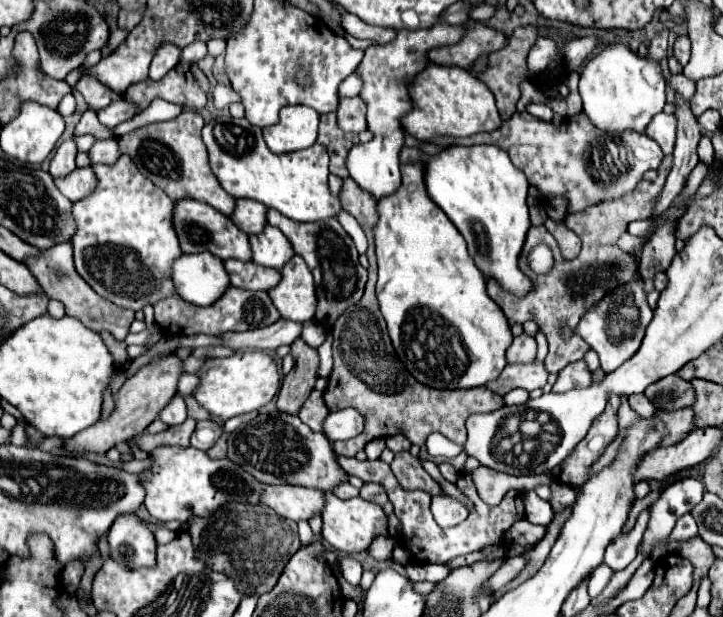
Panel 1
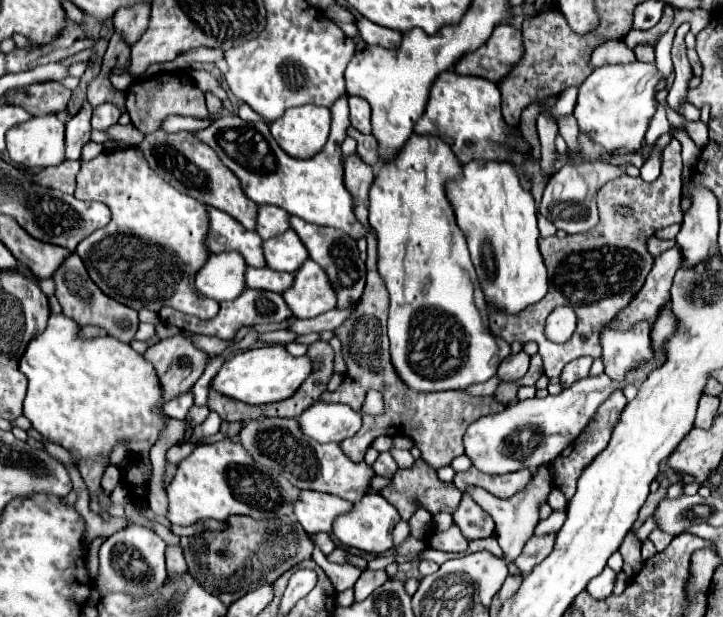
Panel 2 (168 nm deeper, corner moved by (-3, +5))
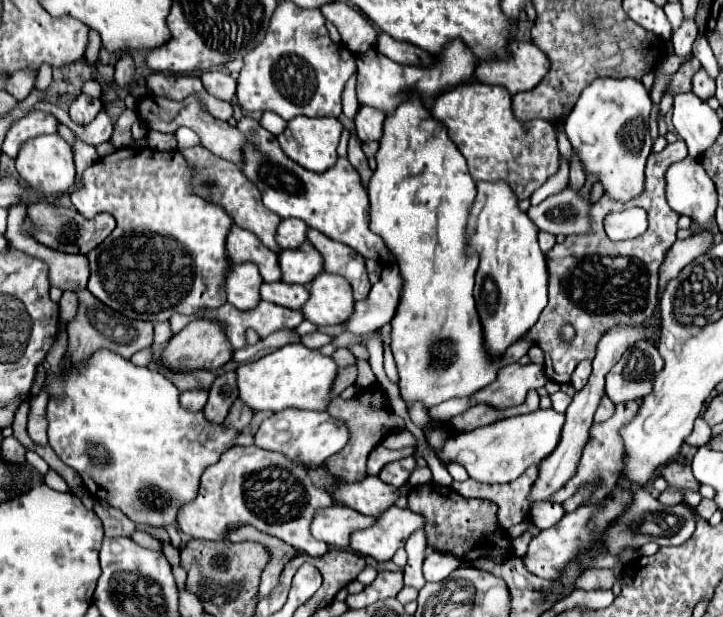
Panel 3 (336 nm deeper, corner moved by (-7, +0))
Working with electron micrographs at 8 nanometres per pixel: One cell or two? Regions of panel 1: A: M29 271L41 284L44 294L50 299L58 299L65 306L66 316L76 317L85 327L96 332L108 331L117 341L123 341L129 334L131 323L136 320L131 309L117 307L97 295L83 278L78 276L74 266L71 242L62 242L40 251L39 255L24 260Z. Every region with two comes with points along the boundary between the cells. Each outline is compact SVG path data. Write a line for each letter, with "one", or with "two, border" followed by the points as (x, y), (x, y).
A: one

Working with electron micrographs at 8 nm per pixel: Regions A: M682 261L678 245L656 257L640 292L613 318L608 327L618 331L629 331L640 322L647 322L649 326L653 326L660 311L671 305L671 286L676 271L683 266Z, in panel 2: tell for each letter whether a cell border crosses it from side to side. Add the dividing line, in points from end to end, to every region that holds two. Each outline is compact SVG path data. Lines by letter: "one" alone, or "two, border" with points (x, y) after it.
A: one

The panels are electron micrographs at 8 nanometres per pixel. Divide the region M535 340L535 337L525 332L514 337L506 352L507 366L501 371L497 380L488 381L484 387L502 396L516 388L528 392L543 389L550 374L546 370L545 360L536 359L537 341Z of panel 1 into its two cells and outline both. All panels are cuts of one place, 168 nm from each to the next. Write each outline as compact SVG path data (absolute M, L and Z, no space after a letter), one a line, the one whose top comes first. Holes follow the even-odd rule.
M525 332L518 337L514 337L506 352L508 364L534 361L536 359L535 355L537 355L537 341L535 340L535 337L531 337Z
M535 359L528 363L507 364L497 380L488 381L484 387L502 396L516 388L532 392L535 389L543 389L548 382L549 375L545 360Z

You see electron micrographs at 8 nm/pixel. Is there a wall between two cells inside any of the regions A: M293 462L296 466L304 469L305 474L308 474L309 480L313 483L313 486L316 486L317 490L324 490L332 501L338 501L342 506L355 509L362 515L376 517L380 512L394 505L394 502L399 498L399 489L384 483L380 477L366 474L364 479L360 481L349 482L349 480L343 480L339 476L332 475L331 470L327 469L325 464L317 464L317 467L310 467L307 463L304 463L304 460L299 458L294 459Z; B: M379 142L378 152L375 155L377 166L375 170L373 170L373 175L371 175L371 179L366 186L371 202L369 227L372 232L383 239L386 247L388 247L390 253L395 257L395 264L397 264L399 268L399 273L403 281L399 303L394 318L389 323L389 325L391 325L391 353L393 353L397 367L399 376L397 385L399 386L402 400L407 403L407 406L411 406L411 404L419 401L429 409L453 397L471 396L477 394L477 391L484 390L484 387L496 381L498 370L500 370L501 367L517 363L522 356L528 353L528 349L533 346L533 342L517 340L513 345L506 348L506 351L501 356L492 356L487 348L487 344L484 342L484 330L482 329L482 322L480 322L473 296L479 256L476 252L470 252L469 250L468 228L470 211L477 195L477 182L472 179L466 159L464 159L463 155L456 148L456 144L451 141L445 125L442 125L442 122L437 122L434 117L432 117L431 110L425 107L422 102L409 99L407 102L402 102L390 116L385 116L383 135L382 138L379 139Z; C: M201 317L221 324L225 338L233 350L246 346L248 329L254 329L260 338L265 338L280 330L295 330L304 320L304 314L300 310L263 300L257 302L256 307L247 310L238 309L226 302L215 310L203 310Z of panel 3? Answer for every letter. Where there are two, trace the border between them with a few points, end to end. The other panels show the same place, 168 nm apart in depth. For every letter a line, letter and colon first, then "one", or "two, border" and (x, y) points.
A: one
B: one
C: one

